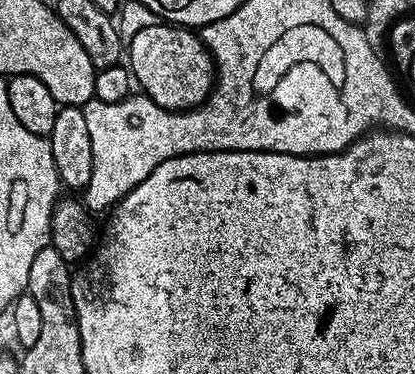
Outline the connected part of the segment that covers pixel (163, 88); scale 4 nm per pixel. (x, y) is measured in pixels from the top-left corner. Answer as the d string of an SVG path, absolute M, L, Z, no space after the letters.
M151 21L148 27L143 27L132 39L129 39L129 70L134 82L141 86L142 94L148 95L157 105L170 111L189 111L192 107L200 107L206 103L211 88L215 85L215 61L207 50L202 38L194 30L172 25L166 21Z

